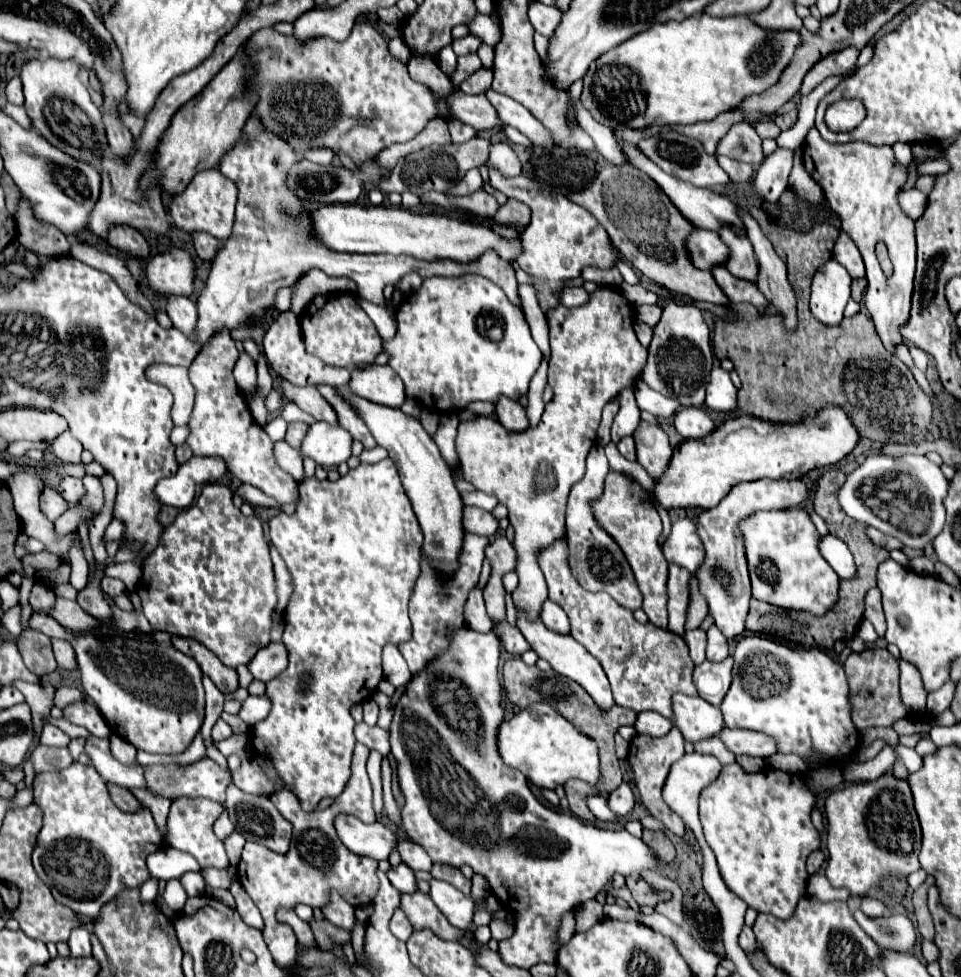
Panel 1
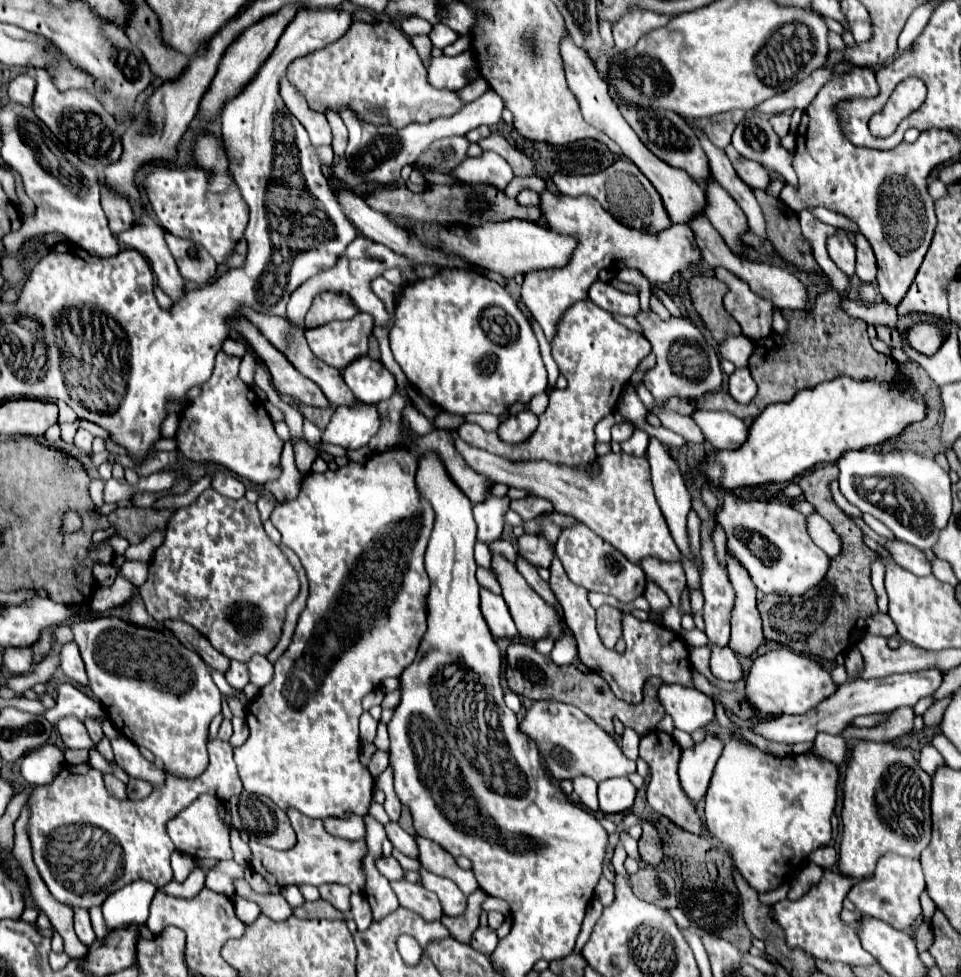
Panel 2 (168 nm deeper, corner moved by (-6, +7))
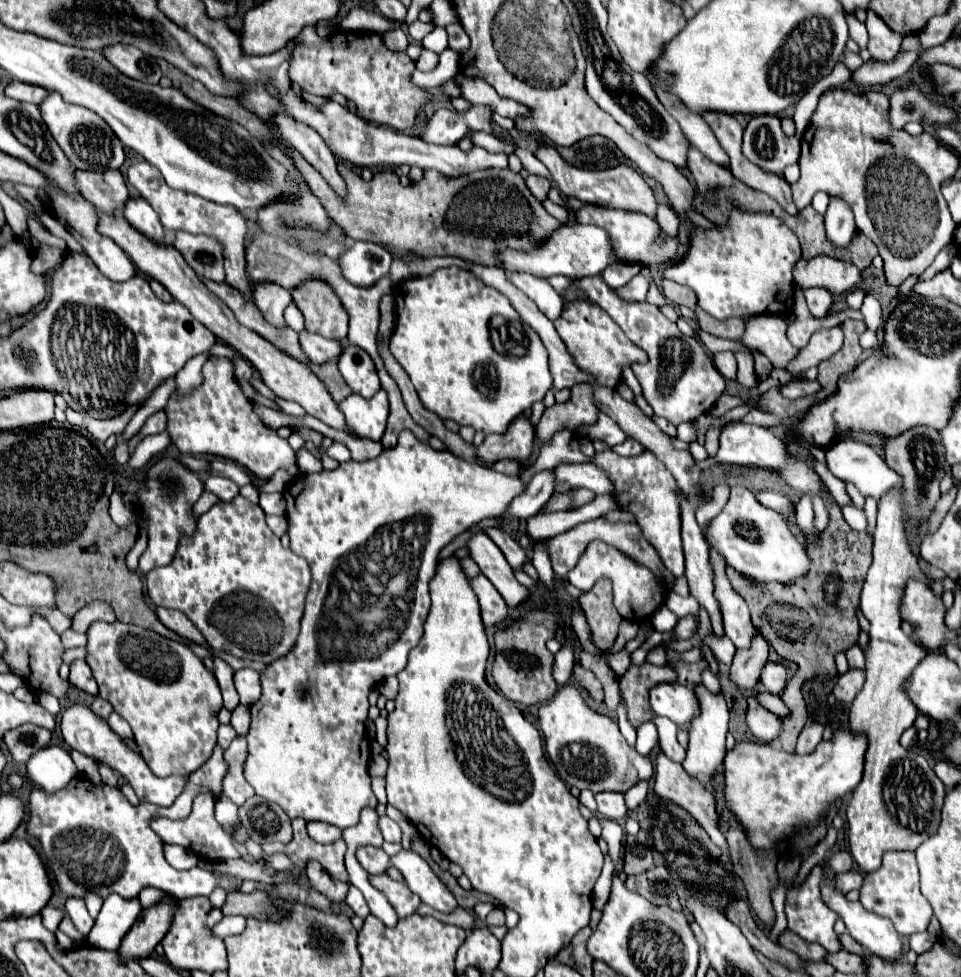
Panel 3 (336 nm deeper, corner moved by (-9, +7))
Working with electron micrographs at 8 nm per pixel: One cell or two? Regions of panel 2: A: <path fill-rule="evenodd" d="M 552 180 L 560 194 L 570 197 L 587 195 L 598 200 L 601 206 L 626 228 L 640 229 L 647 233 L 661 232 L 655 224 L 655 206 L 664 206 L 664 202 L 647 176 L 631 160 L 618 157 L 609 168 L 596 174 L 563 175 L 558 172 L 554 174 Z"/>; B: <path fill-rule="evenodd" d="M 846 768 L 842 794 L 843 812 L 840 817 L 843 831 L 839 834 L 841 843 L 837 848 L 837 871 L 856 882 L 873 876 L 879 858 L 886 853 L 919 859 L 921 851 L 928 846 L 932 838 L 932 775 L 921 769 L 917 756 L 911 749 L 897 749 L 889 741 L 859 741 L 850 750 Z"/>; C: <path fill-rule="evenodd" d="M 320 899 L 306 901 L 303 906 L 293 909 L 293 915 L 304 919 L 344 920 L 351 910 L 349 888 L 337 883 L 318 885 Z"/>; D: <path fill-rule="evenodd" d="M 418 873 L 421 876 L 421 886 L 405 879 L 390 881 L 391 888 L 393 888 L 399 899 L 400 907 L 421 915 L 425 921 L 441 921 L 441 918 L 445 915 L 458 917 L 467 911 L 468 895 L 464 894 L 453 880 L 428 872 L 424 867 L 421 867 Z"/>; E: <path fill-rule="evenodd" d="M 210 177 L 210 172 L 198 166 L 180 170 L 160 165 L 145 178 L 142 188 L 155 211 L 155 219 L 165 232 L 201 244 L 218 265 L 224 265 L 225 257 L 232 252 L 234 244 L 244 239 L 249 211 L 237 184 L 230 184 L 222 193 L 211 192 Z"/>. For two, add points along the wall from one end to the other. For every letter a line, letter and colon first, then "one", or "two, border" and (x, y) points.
A: one
B: one
C: two, border (320, 899), (328, 901), (347, 914)
D: two, border (421, 885), (437, 896), (446, 914)
E: one

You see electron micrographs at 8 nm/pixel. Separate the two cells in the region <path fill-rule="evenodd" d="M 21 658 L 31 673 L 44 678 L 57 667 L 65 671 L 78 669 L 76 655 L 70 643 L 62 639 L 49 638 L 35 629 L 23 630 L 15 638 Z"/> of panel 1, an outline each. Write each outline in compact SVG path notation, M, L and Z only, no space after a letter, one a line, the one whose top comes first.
M35 629L23 630L21 635L15 638L21 658L31 673L44 678L58 667L52 648L52 638L47 637L41 631Z
M52 638L52 648L58 667L65 671L78 669L76 655L70 647L70 643L62 639Z

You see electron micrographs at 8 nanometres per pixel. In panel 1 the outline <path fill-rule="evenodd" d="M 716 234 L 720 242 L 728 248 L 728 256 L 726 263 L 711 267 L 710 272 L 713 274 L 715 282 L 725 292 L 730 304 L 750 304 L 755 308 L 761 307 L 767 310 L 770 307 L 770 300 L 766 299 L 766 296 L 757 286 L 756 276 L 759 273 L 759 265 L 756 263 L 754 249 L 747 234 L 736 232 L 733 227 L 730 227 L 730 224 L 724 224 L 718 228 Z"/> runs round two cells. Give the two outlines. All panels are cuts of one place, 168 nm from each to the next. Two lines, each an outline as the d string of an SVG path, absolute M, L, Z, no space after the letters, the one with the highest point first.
M724 224L716 230L720 242L728 248L727 262L724 263L727 271L738 279L756 282L759 265L756 263L754 249L747 234L736 232L730 224Z
M725 264L714 265L710 272L729 298L730 304L750 304L766 310L770 307L770 300L766 299L756 282L734 277L727 271Z

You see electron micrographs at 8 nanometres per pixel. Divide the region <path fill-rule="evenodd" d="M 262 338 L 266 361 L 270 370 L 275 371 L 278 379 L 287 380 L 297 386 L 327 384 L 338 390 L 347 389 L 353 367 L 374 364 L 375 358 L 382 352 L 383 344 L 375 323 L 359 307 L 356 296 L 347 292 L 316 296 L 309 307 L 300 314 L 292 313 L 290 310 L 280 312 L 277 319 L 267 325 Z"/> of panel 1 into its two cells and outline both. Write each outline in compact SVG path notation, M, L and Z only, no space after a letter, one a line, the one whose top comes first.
M351 293L319 295L300 313L300 324L304 345L308 355L314 355L325 365L339 368L353 368L358 365L374 364L382 352L383 341L375 323L357 304Z
M290 310L289 312L280 312L277 319L267 325L267 330L262 338L264 353L267 356L266 361L270 370L275 371L278 379L287 380L297 386L327 384L338 390L347 389L353 368L328 366L314 355L308 355L304 345L300 314L292 313Z

